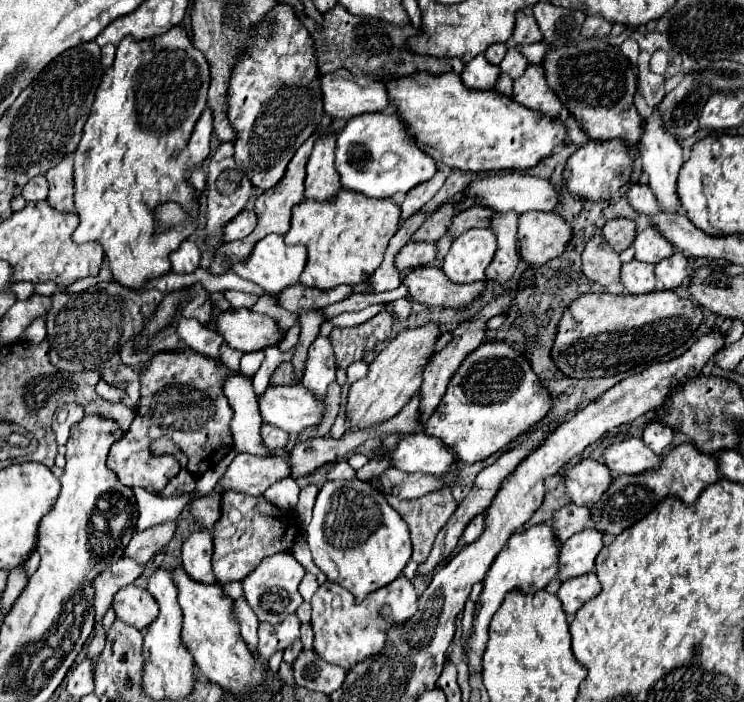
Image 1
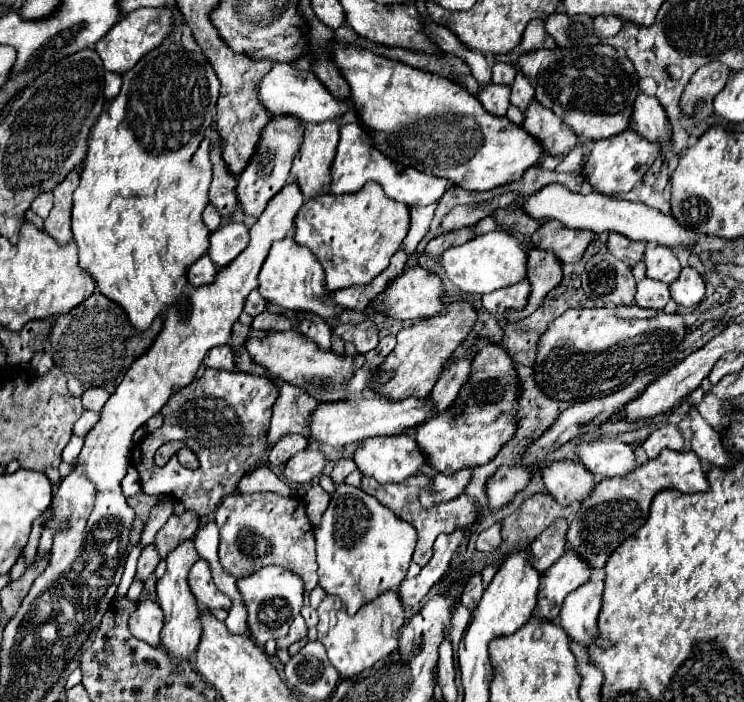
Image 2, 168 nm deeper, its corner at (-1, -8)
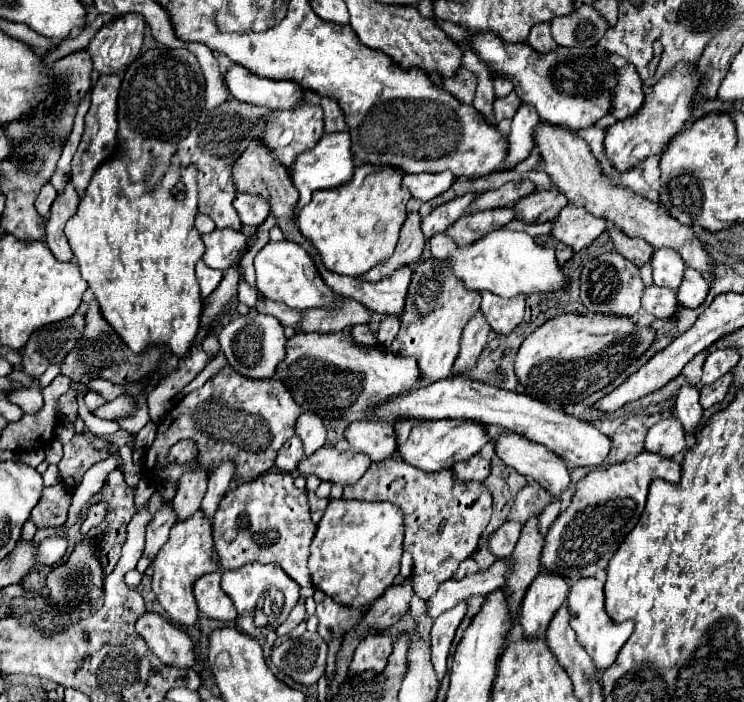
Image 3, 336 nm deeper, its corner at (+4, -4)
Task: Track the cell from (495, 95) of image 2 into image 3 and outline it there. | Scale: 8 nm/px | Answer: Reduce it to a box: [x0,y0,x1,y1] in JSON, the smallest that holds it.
[494,91,520,123]

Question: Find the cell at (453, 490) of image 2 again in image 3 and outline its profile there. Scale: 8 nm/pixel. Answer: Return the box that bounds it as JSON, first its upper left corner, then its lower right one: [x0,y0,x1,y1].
[452,455,490,481]

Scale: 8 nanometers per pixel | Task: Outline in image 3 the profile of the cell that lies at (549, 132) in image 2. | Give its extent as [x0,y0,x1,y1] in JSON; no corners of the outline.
[534,123,712,273]

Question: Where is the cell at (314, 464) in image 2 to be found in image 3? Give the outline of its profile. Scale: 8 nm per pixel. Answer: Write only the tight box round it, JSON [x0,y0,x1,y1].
[298,447,370,485]

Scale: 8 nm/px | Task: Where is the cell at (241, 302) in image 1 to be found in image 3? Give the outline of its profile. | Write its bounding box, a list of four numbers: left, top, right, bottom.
[238,281,256,307]

